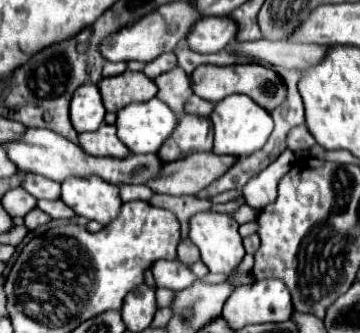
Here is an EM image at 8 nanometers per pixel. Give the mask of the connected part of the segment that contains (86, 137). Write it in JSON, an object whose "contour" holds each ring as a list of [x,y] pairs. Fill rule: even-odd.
{"contour":[[[101,124],[95,132],[79,134],[79,146],[91,156],[125,158],[129,154],[127,146],[121,144],[121,140],[117,138],[115,126],[109,126],[109,124]]]}

